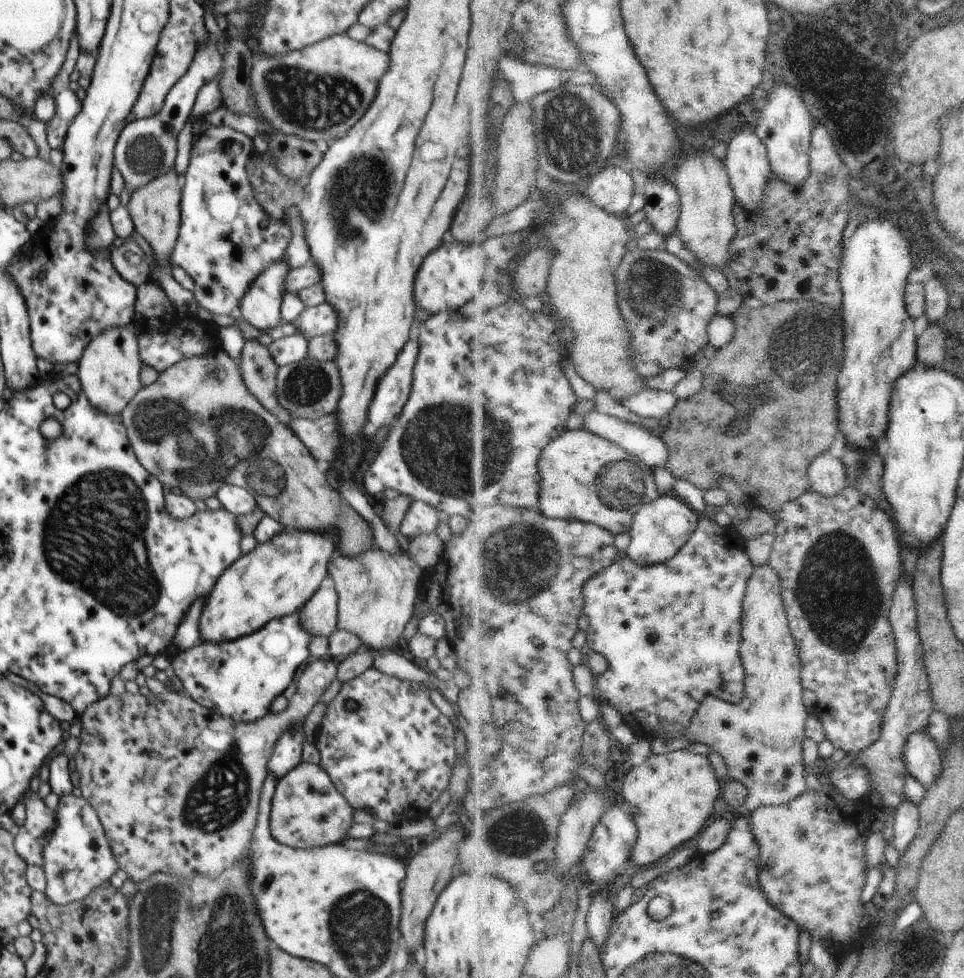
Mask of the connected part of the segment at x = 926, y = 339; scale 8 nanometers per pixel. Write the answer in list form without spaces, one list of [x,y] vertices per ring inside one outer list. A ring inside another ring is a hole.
[[[930,324],[918,336],[918,354],[916,360],[918,364],[923,364],[924,368],[940,368],[938,364],[944,360],[946,354],[946,336],[942,334],[938,324]]]

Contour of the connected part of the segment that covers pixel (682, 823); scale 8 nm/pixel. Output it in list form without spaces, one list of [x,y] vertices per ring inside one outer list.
[[[681,749],[667,755],[652,754],[626,776],[624,797],[639,824],[639,839],[631,864],[645,868],[658,865],[684,842],[699,837],[715,817],[714,806],[722,796],[723,781],[717,767],[703,756]]]

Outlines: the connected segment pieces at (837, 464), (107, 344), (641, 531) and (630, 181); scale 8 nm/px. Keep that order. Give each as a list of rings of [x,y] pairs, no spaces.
[[[828,451],[819,456],[810,469],[812,490],[822,492],[826,496],[836,496],[849,486],[848,468],[842,458],[836,458]]]
[[[130,323],[126,328],[108,328],[100,336],[92,338],[84,350],[78,365],[78,380],[80,386],[94,408],[108,416],[118,416],[128,406],[128,403],[138,391],[143,388],[140,380],[140,348],[139,334]]]
[[[662,496],[660,500],[651,502],[636,515],[635,526],[631,530],[632,544],[626,555],[632,557],[632,560],[638,562],[640,566],[664,564],[678,556],[678,552],[691,542],[692,536],[701,526],[702,518],[684,498]]]
[[[611,163],[591,179],[586,194],[612,214],[626,216],[636,190],[634,176],[619,164]]]

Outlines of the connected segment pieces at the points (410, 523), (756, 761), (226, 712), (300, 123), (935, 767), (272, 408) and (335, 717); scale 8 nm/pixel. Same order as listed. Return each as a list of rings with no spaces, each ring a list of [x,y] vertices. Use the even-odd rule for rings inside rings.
[[[413,501],[400,524],[401,538],[404,542],[419,534],[435,532],[439,523],[438,510],[424,501]]]
[[[770,564],[756,569],[749,580],[743,618],[743,659],[747,668],[747,692],[740,704],[732,704],[716,696],[708,696],[698,708],[693,723],[684,737],[692,743],[709,746],[721,754],[730,768],[728,779],[740,780],[749,788],[749,797],[741,807],[742,817],[751,817],[752,812],[766,805],[790,804],[808,790],[804,772],[804,740],[808,738],[808,719],[811,709],[804,704],[807,686],[803,681],[804,663],[799,641],[792,632],[791,619],[783,595],[783,577]]]
[[[298,609],[290,616],[270,620],[264,628],[248,636],[218,642],[218,644],[202,641],[197,646],[180,652],[176,659],[171,662],[171,665],[174,674],[180,678],[185,692],[200,706],[205,706],[212,712],[220,713],[220,716],[232,718],[236,722],[255,721],[270,713],[272,702],[282,695],[288,685],[295,680],[295,676],[310,656],[308,651],[310,640],[312,640],[312,636],[300,624],[300,609]]]
[[[346,33],[326,37],[302,50],[290,50],[278,56],[256,55],[250,74],[252,96],[256,100],[258,117],[270,122],[274,129],[308,142],[324,140],[330,144],[344,136],[368,110],[376,96],[376,88],[384,72],[388,70],[390,56],[365,42],[356,42]]]
[[[916,732],[907,746],[907,766],[909,773],[925,789],[936,784],[943,775],[942,749],[927,732]]]
[[[245,340],[238,362],[244,384],[258,399],[258,402],[285,425],[292,416],[284,410],[276,398],[276,374],[279,366],[272,360],[269,347],[258,340]]]
[[[368,668],[363,673],[360,673],[353,679],[347,680],[341,684],[340,691],[336,694],[334,700],[327,704],[324,718],[320,722],[316,737],[313,744],[320,752],[319,765],[328,773],[330,780],[334,783],[336,790],[348,801],[348,804],[353,808],[352,820],[354,823],[373,824],[376,820],[384,820],[390,822],[391,825],[397,823],[416,822],[423,820],[429,816],[430,806],[435,800],[440,798],[444,789],[447,788],[452,776],[452,770],[456,766],[458,753],[460,751],[460,739],[465,733],[455,716],[446,716],[432,703],[429,693],[427,692],[426,684],[419,684],[415,681],[402,680],[396,677],[386,676],[376,668]],[[352,700],[356,703],[357,709],[348,710],[346,708],[347,701]]]

